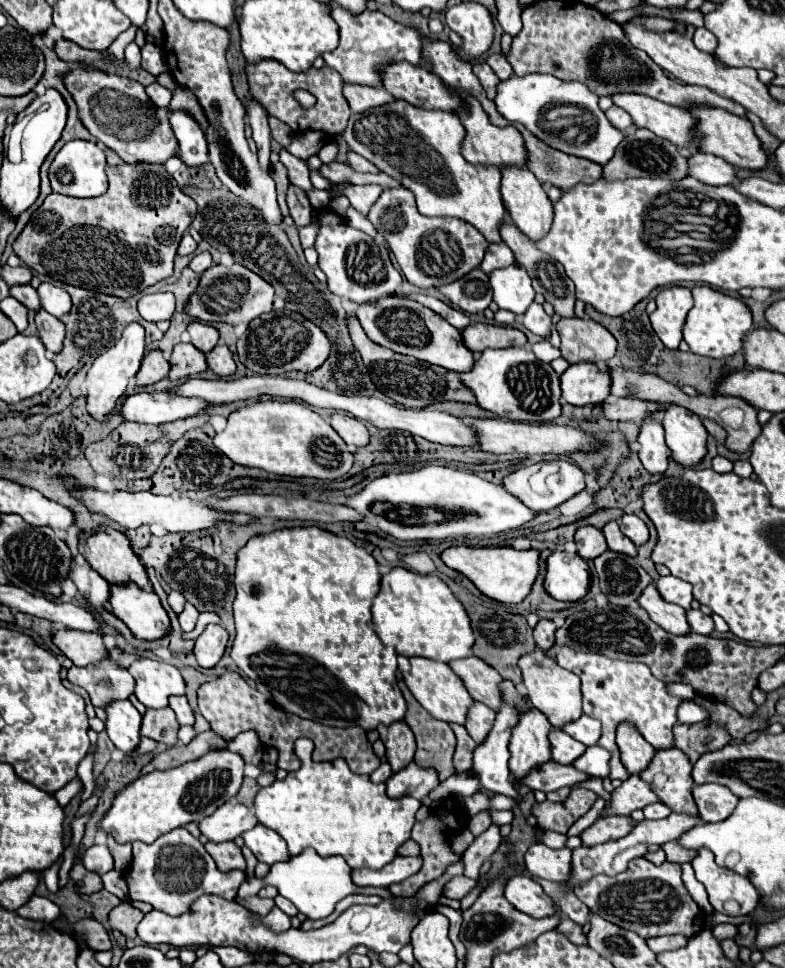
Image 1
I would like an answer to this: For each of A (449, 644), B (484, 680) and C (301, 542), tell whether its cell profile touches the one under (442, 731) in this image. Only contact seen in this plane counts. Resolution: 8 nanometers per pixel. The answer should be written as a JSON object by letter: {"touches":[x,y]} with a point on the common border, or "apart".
{"A":"apart","B":"apart","C":{"touches":[406,707]}}

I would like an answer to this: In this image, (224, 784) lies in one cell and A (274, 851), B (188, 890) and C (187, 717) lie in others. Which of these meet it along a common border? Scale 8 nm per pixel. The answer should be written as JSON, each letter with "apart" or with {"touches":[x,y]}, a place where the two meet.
{"A":"apart","B":{"touches":[157,837]},"C":"apart"}

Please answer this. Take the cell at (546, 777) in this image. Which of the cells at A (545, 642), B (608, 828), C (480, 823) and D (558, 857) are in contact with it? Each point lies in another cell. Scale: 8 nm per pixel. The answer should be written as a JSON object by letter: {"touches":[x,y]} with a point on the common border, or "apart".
{"A":"apart","B":"apart","C":"apart","D":"apart"}

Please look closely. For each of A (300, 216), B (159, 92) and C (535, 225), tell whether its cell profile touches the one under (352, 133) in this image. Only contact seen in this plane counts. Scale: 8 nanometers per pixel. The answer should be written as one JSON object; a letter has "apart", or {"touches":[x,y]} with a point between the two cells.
{"A":"apart","B":"apart","C":{"touches":[501,195]}}

